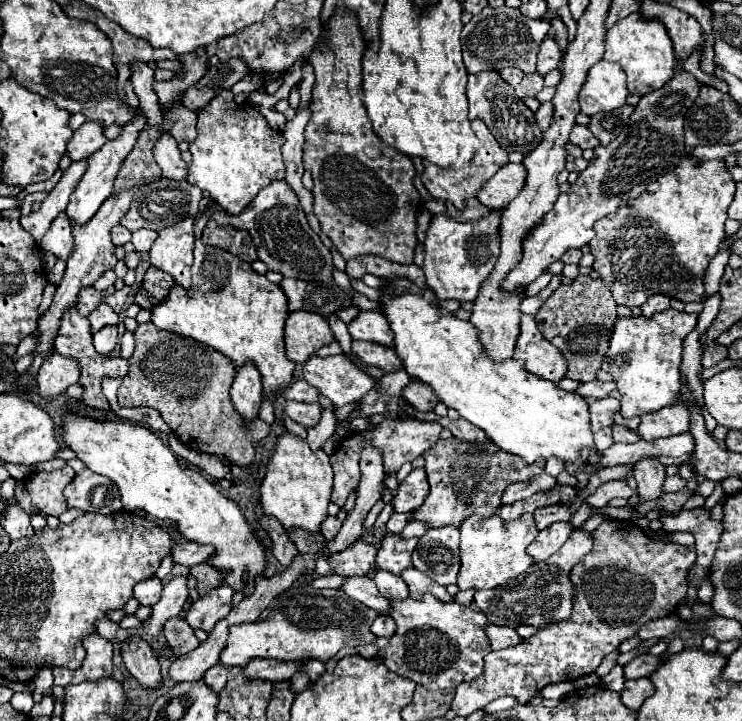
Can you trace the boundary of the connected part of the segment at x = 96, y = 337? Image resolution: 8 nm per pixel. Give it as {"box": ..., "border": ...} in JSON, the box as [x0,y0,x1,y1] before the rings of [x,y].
{"box":[93,327,119,355],"border":[[[103,327],[101,331],[93,333],[93,345],[101,355],[111,355],[117,345],[117,339],[119,339],[117,327]]]}

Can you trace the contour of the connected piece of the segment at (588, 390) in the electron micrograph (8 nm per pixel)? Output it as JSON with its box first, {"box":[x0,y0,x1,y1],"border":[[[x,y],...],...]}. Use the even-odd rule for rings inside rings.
{"box":[577,381,615,399],"border":[[[591,381],[591,383],[581,383],[577,387],[577,393],[583,397],[593,397],[593,399],[605,399],[609,393],[615,389],[615,383],[603,383],[603,381]]]}

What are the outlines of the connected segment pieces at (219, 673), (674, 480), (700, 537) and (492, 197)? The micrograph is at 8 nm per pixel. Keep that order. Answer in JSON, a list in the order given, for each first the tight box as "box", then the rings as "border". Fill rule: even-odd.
[{"box":[203,665,227,693],"border":[[[213,665],[205,677],[203,677],[205,685],[209,685],[209,689],[213,693],[221,693],[225,689],[225,681],[227,681],[227,669],[223,669],[221,665]]]},{"box":[663,475,687,493],"border":[[[678,475],[666,477],[665,483],[663,485],[663,491],[667,493],[674,493],[683,489],[684,487],[686,487],[686,485],[687,481]]]},{"box":[657,507,723,587],"border":[[[695,507],[689,511],[669,513],[657,509],[663,531],[687,531],[695,537],[697,561],[689,575],[689,585],[699,587],[705,579],[709,579],[709,567],[713,561],[713,553],[717,549],[717,541],[723,533],[723,519],[713,519],[711,509]]]},{"box":[477,163,527,209],"border":[[[509,163],[503,169],[499,169],[491,181],[487,181],[483,185],[477,199],[483,205],[487,205],[489,209],[505,209],[513,201],[513,197],[517,197],[521,193],[525,175],[527,175],[527,171],[525,171],[523,163],[519,163],[519,165]]]}]

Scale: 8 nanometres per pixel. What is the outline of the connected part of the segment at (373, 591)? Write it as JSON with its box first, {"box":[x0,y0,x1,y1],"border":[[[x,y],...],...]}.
{"box":[343,577,391,615],"border":[[[349,577],[343,583],[343,591],[351,599],[367,605],[369,609],[375,609],[379,615],[387,615],[391,609],[391,603],[385,597],[381,597],[381,593],[369,577]]]}

